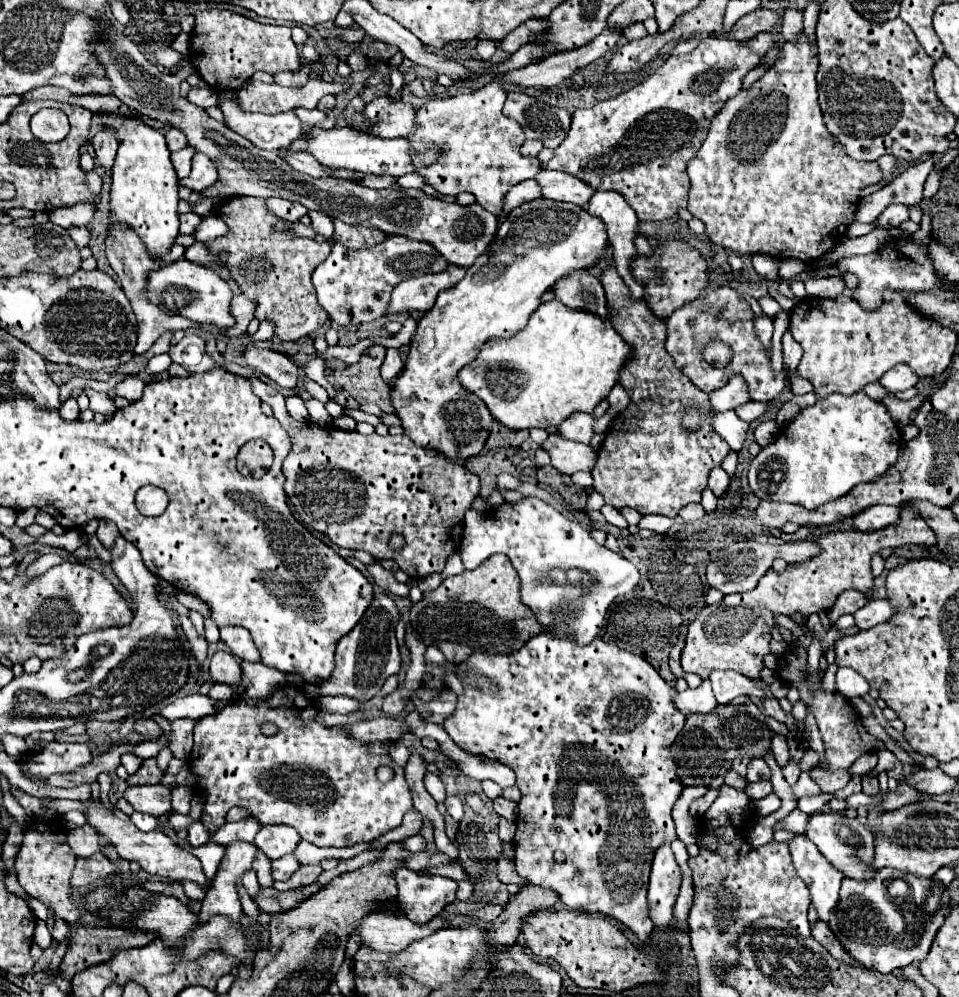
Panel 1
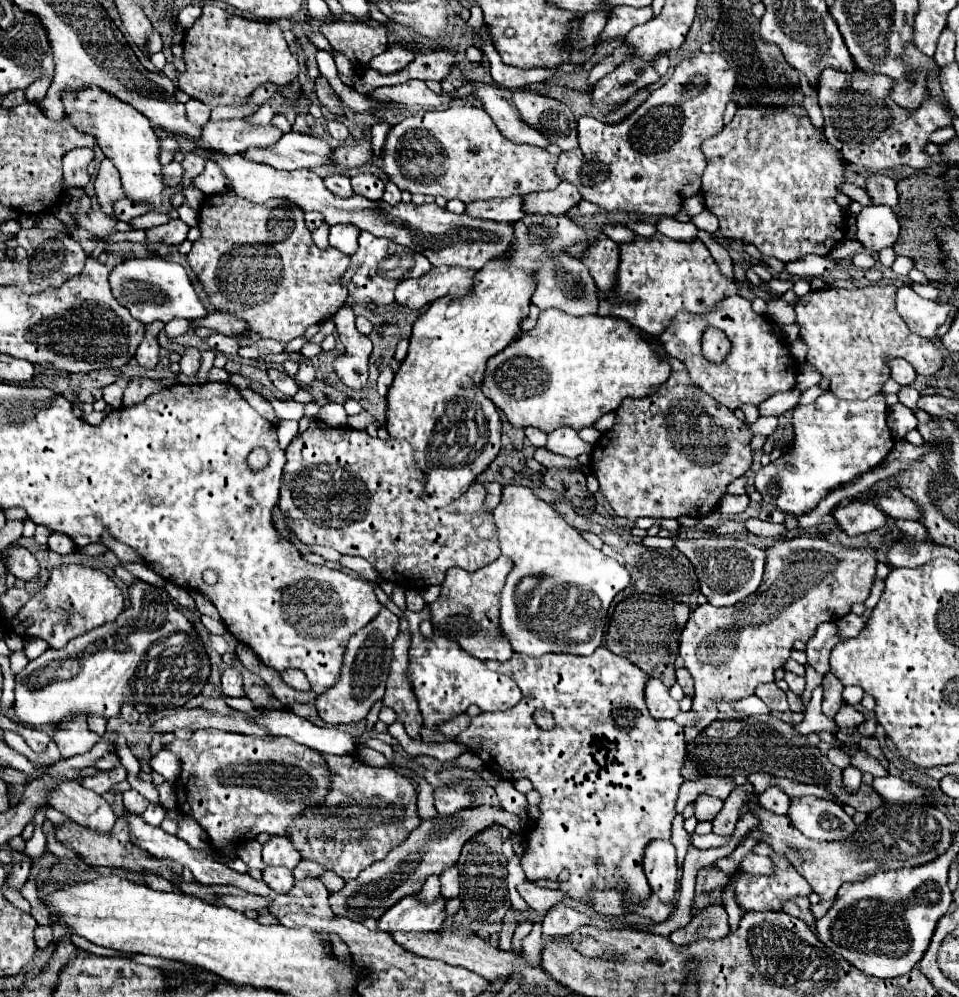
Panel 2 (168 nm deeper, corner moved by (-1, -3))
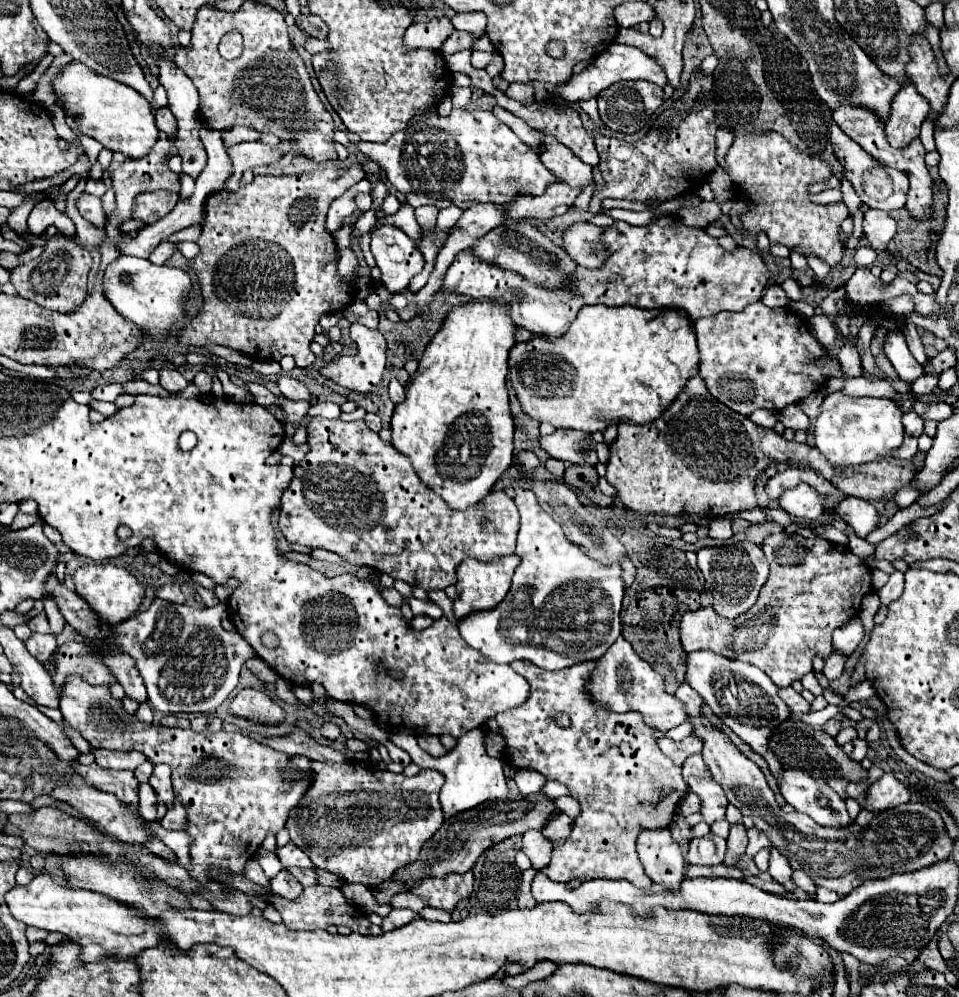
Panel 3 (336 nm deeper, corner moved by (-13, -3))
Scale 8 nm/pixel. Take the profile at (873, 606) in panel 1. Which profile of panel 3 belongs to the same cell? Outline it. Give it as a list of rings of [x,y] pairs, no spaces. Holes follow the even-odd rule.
[[[854,617],[854,619],[850,619],[846,625],[842,625],[840,629],[834,631],[834,635],[832,635],[834,651],[850,657],[850,655],[856,651],[856,647],[860,645],[862,637],[864,637],[862,621],[860,621],[860,617]]]

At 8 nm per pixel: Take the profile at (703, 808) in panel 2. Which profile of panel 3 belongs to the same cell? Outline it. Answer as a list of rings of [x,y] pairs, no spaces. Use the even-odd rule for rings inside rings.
[[[690,755],[682,767],[682,775],[686,785],[690,787],[692,793],[696,793],[702,801],[702,817],[708,825],[712,825],[714,821],[720,821],[726,817],[726,795],[720,789],[720,785],[712,779],[702,755]]]

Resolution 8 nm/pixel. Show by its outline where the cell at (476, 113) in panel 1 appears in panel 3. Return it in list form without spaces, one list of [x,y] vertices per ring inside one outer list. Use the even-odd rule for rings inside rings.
[[[454,109],[452,113],[450,113],[450,117],[440,117],[440,115],[422,115],[422,117],[414,117],[412,121],[410,121],[410,125],[404,129],[404,131],[398,131],[398,133],[394,133],[384,145],[370,145],[370,143],[364,143],[364,141],[360,141],[360,143],[356,143],[356,147],[368,157],[368,159],[372,159],[374,163],[378,163],[384,171],[386,171],[386,175],[388,175],[388,181],[398,189],[398,191],[402,191],[402,193],[422,193],[422,195],[428,195],[428,197],[432,197],[432,199],[450,199],[456,207],[460,207],[462,211],[464,209],[468,209],[470,205],[474,205],[474,203],[496,203],[496,205],[508,205],[516,195],[542,195],[544,193],[544,189],[548,187],[548,185],[552,185],[552,183],[556,183],[558,179],[542,165],[542,161],[540,161],[540,157],[534,153],[534,151],[530,151],[518,137],[516,137],[516,133],[508,127],[508,125],[504,125],[494,113],[490,113],[490,111],[468,111],[468,109],[464,109],[464,111],[460,111],[460,109]]]

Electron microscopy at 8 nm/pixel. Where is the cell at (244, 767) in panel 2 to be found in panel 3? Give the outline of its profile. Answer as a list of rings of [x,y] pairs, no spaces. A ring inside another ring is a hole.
[[[68,677],[66,685],[62,687],[60,697],[60,711],[64,719],[82,733],[82,737],[100,749],[118,749],[118,751],[140,751],[152,763],[166,763],[172,767],[172,785],[174,793],[180,797],[180,803],[186,809],[186,827],[184,831],[192,837],[190,843],[190,859],[192,869],[188,871],[198,885],[210,885],[216,881],[210,871],[226,871],[226,873],[244,873],[244,865],[252,859],[262,845],[268,833],[278,833],[290,809],[302,799],[312,783],[310,773],[310,759],[306,757],[290,757],[286,753],[274,751],[268,745],[262,745],[248,735],[242,733],[226,733],[226,731],[202,731],[194,733],[192,729],[180,727],[156,727],[140,723],[136,713],[128,715],[122,707],[122,701],[114,699],[110,689],[106,687],[92,687],[82,677]]]

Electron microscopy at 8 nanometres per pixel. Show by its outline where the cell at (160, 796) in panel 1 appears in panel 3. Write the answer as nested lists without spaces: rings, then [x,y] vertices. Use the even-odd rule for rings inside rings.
[[[140,783],[140,815],[146,821],[156,821],[156,793],[152,791],[152,787],[148,783]]]

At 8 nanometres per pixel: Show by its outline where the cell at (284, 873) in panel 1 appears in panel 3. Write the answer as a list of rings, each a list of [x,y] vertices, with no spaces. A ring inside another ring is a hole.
[[[282,869],[272,881],[270,881],[270,889],[274,895],[278,897],[284,897],[284,899],[296,899],[300,893],[302,893],[302,885],[286,871]]]

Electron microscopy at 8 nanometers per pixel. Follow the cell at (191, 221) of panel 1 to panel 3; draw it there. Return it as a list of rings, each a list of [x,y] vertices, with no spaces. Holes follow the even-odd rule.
[[[162,241],[162,243],[150,253],[150,261],[152,261],[154,265],[162,265],[172,253],[174,253],[174,243],[170,243],[170,241]]]

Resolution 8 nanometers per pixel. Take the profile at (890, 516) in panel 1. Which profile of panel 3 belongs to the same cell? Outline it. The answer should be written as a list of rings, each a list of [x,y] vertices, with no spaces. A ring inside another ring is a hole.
[[[844,497],[842,501],[838,501],[834,511],[842,521],[854,527],[860,539],[866,539],[866,535],[874,531],[880,521],[876,507],[870,501],[858,497]]]

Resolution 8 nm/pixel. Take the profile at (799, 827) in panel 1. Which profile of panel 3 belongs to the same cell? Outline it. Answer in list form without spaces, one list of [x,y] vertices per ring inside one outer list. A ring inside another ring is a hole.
[[[708,833],[706,837],[688,843],[686,863],[690,865],[718,865],[722,863],[722,837]]]

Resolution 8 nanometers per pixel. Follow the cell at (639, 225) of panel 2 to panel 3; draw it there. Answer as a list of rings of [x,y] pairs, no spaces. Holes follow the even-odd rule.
[[[602,209],[604,215],[610,215],[612,219],[620,219],[626,221],[630,225],[648,225],[650,221],[654,221],[654,213],[650,209],[644,211],[626,211],[626,209]]]

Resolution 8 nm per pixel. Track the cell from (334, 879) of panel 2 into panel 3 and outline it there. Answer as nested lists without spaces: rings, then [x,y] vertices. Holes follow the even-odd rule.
[[[318,867],[314,871],[318,875],[318,885],[328,885],[328,887],[340,887],[342,885],[342,881],[334,873],[324,871],[324,869],[318,869]]]

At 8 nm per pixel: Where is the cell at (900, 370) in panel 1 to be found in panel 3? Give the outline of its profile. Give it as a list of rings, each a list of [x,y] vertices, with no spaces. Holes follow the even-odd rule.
[[[894,329],[894,331],[886,333],[886,337],[884,337],[884,353],[890,359],[890,363],[894,365],[896,373],[898,373],[898,377],[902,381],[912,383],[914,379],[918,379],[922,375],[924,369],[912,357],[912,353],[908,351],[906,339],[904,339],[904,335],[902,335],[900,329]]]

